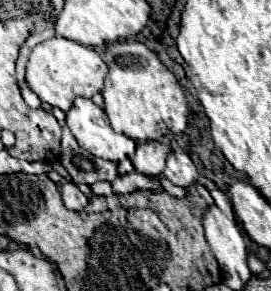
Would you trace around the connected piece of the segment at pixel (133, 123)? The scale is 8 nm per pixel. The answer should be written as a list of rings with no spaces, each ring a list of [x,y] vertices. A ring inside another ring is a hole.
[[[116,42],[106,48],[108,76],[104,80],[104,112],[120,134],[162,134],[184,132],[188,122],[188,104],[182,86],[160,58],[140,42]],[[132,104],[132,114],[130,106]],[[176,116],[176,122],[174,122]]]

